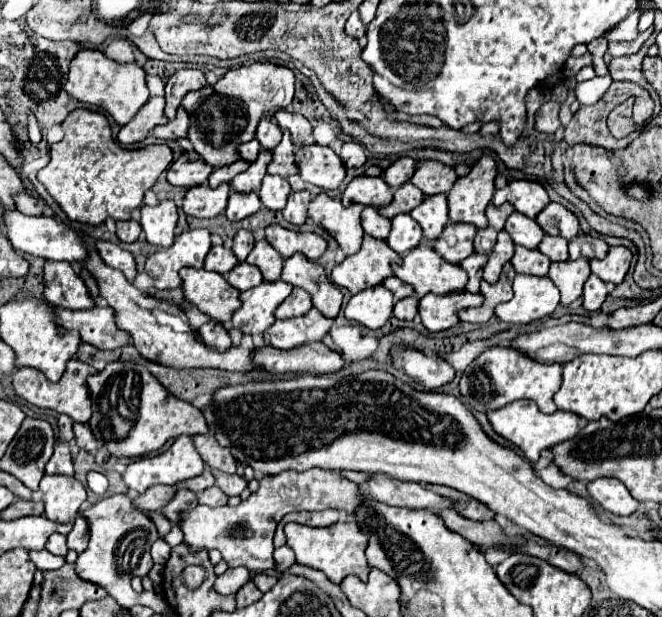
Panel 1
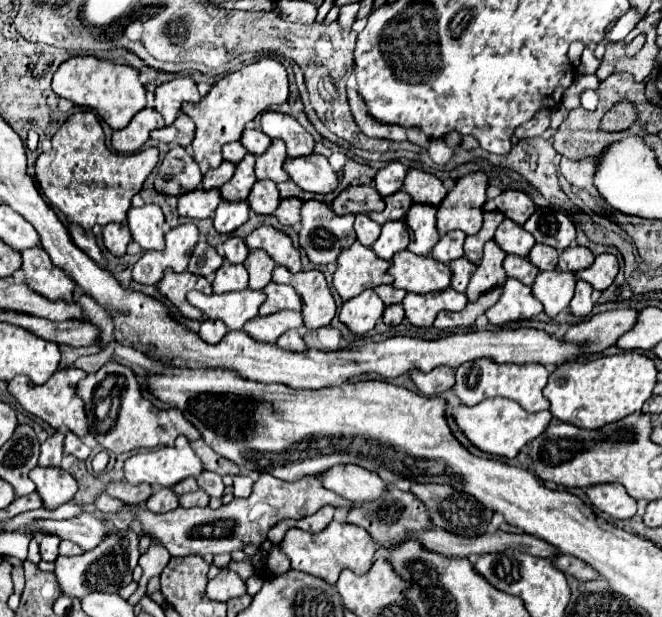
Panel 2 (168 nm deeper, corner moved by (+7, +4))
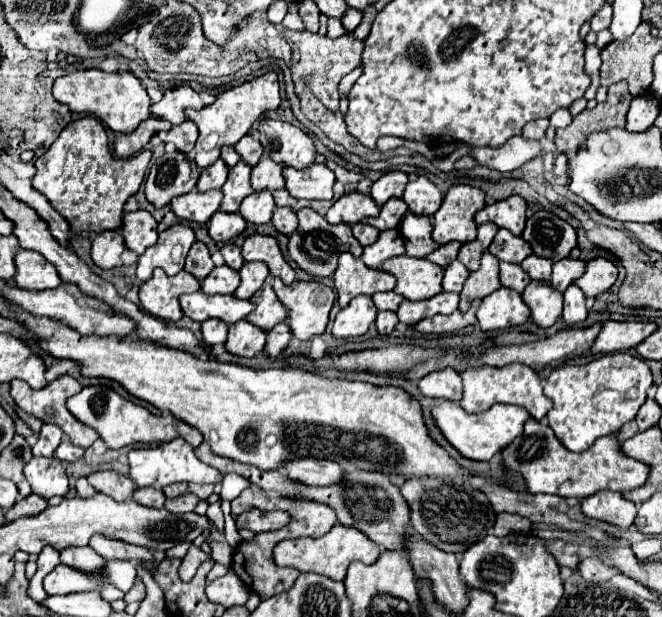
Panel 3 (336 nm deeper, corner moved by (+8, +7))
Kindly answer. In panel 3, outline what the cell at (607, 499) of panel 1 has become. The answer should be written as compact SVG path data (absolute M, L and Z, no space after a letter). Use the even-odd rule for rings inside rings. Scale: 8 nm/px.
M598 491L590 497L584 497L580 503L582 503L582 513L586 517L612 523L620 529L628 529L636 519L636 505L632 501L626 501L622 493Z

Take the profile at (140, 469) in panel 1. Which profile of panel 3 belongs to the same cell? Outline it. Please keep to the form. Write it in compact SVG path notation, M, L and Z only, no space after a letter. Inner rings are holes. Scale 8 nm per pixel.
M176 437L168 443L160 443L158 447L146 447L146 449L132 449L128 453L130 459L130 479L138 485L138 487L156 487L162 489L170 483L218 483L222 481L218 469L202 463L194 449L182 439Z

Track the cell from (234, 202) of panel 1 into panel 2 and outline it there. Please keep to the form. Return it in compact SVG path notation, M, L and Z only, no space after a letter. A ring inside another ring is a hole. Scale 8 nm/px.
M221 200L217 212L215 212L215 228L221 234L229 234L235 228L239 228L241 224L247 222L249 218L249 204L247 202L235 202L231 204L229 200Z

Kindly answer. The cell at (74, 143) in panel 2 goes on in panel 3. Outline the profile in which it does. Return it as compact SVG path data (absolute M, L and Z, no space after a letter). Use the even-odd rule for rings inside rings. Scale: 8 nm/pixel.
M82 117L72 121L52 147L36 159L32 187L68 221L72 233L118 231L122 227L122 207L140 189L150 157L150 151L140 151L130 159L114 157L108 149L104 125L96 117Z

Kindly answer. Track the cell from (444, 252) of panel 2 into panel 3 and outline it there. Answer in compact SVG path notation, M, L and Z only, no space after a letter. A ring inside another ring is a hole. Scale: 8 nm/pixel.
M450 241L450 243L438 247L434 253L430 253L426 259L432 261L432 263L436 263L436 265L440 265L442 269L446 269L456 259L458 249L460 249L460 243L458 241Z

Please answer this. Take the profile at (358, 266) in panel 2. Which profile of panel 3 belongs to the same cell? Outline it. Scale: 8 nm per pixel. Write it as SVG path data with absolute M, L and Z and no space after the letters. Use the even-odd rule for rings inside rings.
M350 253L340 255L338 269L334 273L334 287L340 307L346 307L358 295L374 295L378 291L392 291L396 279L390 273L368 269L360 259Z

